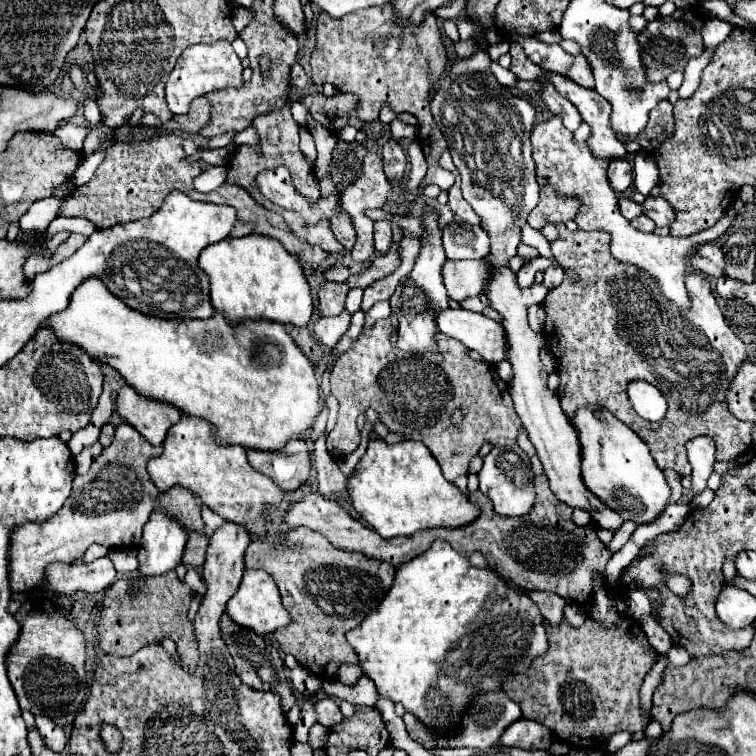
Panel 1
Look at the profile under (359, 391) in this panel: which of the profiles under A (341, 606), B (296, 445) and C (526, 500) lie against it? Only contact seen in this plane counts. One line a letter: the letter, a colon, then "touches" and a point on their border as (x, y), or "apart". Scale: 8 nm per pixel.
A: apart
B: apart
C: touches (503, 447)

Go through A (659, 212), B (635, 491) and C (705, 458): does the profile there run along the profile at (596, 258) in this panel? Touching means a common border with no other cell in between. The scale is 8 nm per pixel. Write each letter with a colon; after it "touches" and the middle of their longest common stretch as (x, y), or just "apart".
A: apart
B: touches (626, 426)
C: touches (696, 437)

